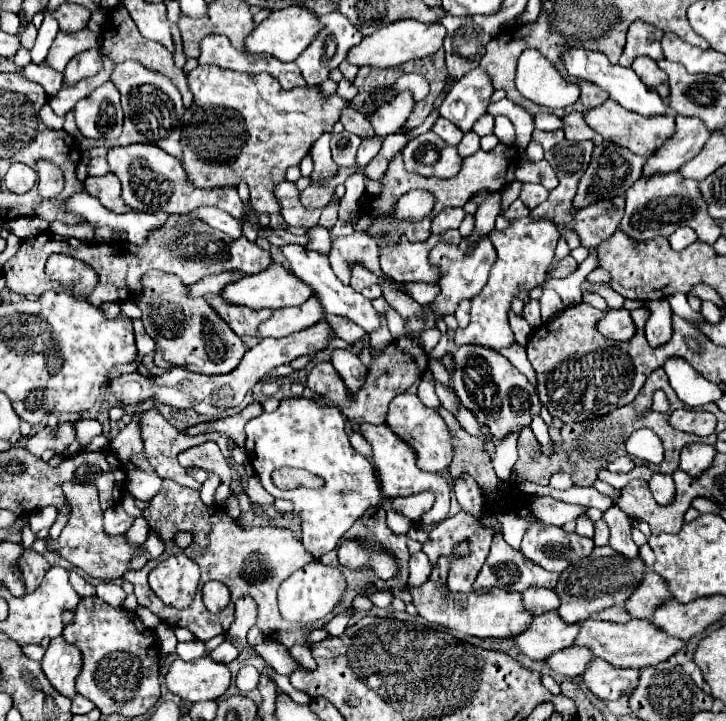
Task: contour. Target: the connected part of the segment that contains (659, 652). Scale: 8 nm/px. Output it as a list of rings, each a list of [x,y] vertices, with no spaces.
[[[588,618],[580,626],[580,634],[576,638],[578,646],[588,646],[594,656],[600,656],[608,660],[614,666],[620,668],[642,668],[642,666],[654,666],[656,662],[664,662],[676,652],[680,652],[686,646],[686,640],[672,638],[664,634],[654,622],[650,620],[636,620],[632,618],[626,624],[612,624],[612,622],[600,622],[594,618]]]

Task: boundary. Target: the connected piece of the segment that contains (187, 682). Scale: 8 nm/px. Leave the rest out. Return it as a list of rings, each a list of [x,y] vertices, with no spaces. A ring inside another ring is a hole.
[[[176,658],[166,676],[166,686],[184,700],[200,702],[220,698],[228,690],[230,678],[230,668],[212,658],[198,658],[194,662]]]

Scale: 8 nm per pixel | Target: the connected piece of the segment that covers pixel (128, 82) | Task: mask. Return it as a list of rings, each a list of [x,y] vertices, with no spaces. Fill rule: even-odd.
[[[128,60],[122,64],[116,64],[110,76],[110,82],[120,90],[122,94],[122,108],[124,108],[124,132],[116,140],[118,146],[128,144],[156,144],[174,158],[182,160],[182,116],[184,116],[184,104],[182,96],[176,90],[176,86],[170,82],[168,76],[148,70],[136,60]]]

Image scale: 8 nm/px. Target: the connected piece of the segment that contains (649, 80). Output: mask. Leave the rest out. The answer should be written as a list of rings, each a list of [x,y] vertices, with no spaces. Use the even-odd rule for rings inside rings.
[[[638,56],[632,64],[632,70],[640,76],[640,80],[648,86],[648,88],[656,88],[658,84],[664,84],[668,80],[668,76],[664,74],[664,70],[658,68],[658,64],[648,58],[648,56]]]

